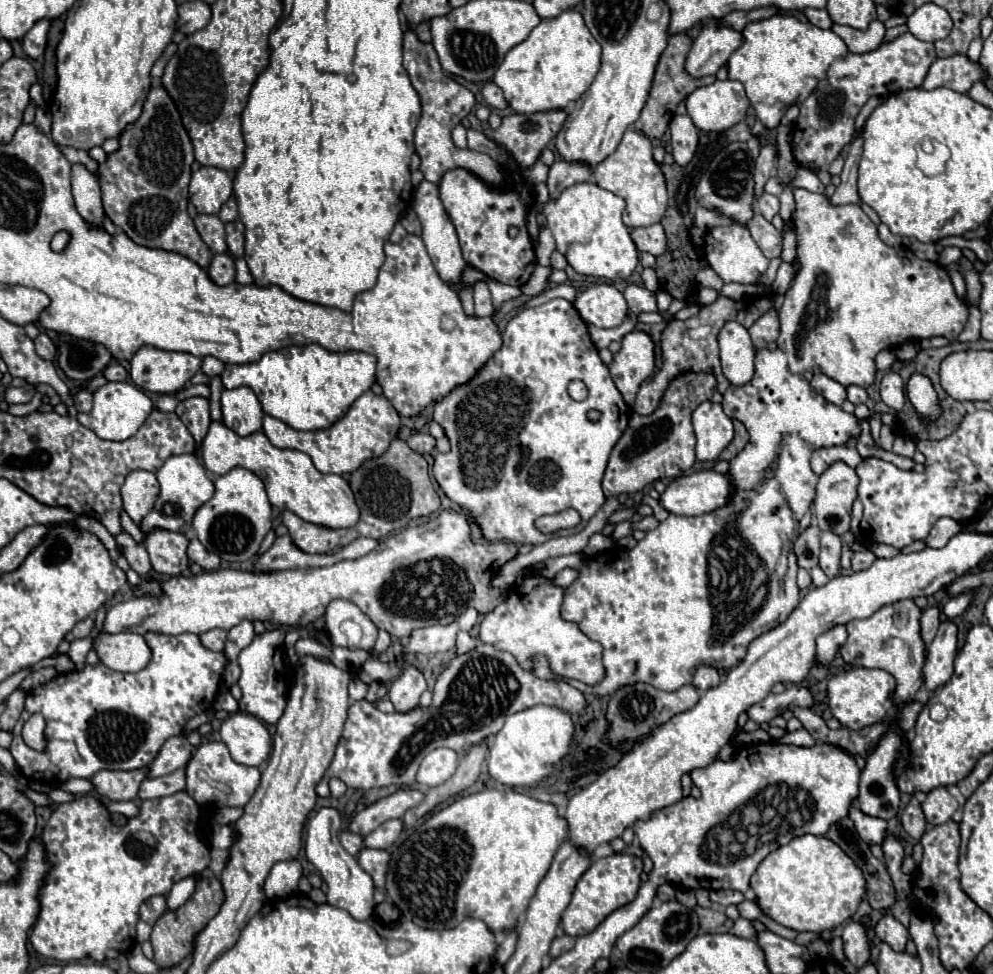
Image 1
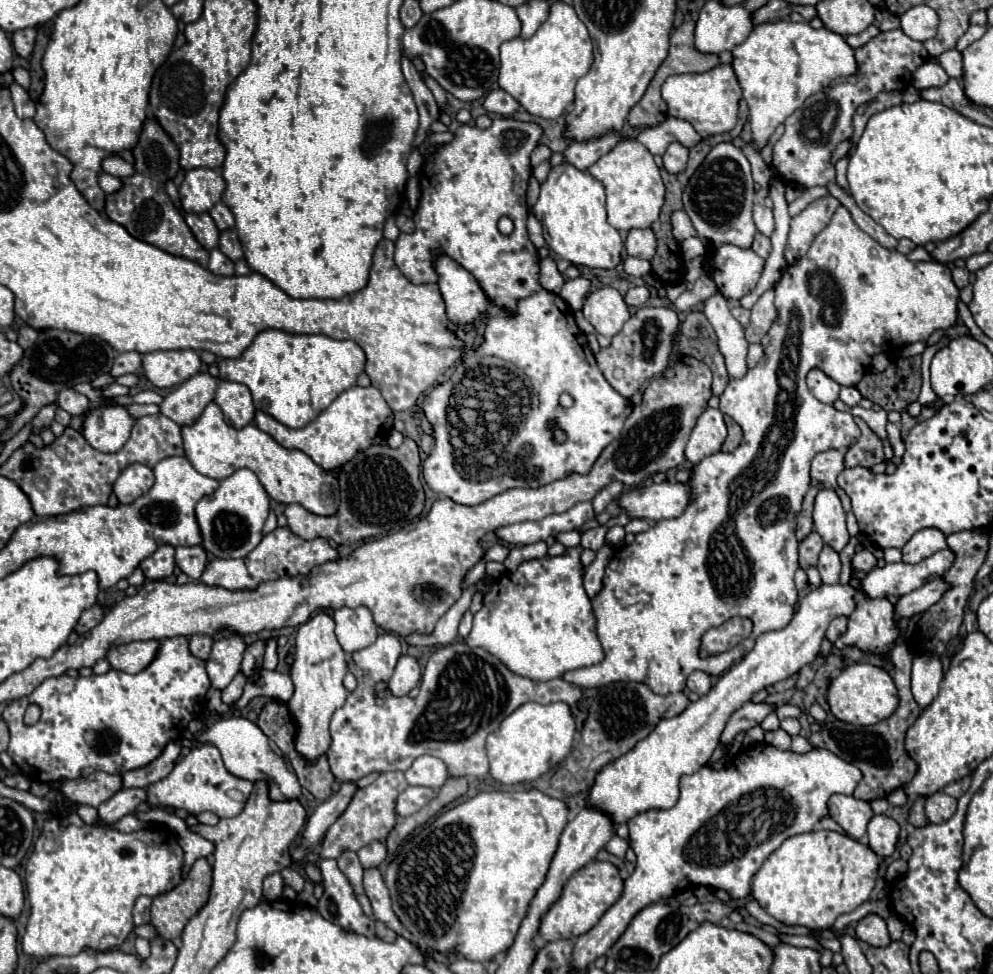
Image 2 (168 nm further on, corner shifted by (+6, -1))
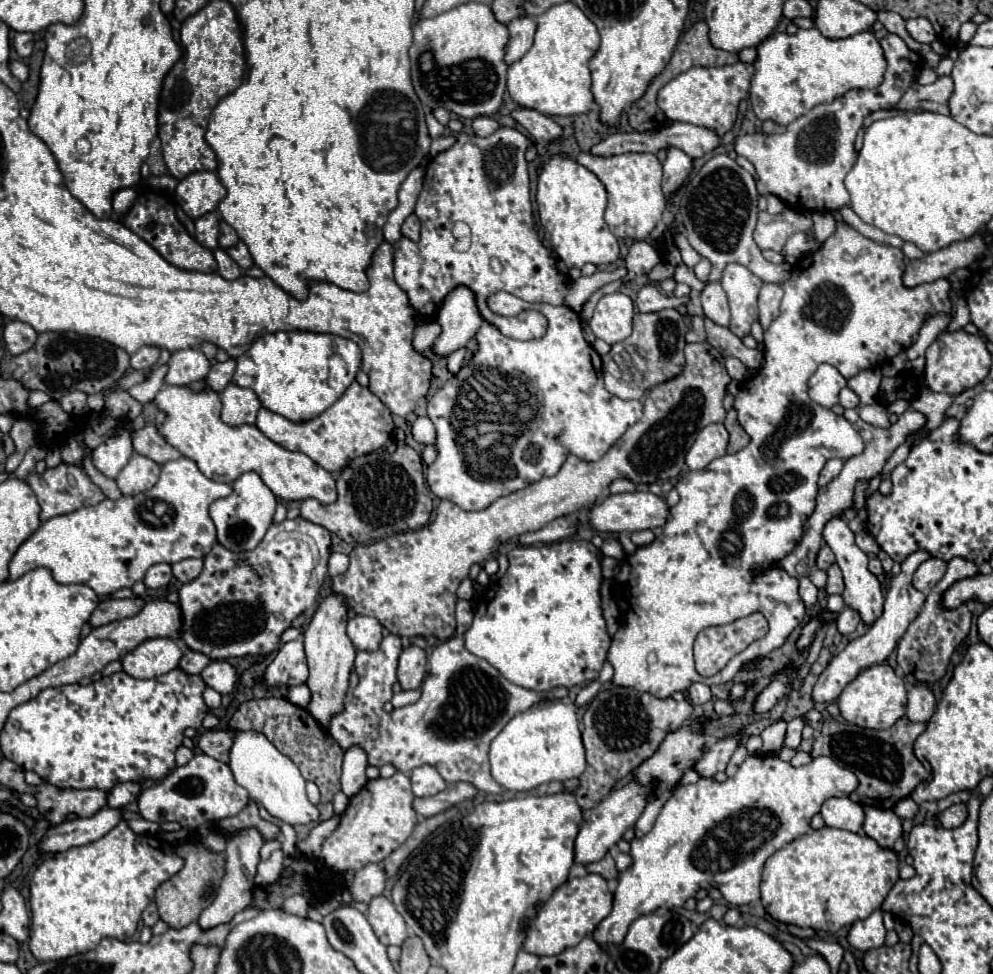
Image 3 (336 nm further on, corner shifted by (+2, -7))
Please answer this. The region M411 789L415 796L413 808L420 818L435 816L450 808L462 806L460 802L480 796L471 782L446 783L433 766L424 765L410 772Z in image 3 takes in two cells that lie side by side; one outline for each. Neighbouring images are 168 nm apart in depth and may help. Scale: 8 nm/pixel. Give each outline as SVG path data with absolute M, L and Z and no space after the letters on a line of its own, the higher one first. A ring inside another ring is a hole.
M424 765L410 772L411 789L415 798L429 798L445 790L446 781L433 766Z
M471 782L447 783L445 790L438 792L429 798L415 798L413 808L420 818L435 816L450 808L462 806L460 802L470 800L474 796L480 796L480 792Z

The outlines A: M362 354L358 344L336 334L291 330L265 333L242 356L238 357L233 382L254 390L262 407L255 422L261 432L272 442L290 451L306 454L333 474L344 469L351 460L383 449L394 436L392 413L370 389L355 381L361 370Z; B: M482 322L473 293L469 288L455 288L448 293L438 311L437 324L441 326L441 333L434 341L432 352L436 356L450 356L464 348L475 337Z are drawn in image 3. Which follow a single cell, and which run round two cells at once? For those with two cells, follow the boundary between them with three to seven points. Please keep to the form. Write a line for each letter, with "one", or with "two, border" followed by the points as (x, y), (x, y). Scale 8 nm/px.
A: two, border (354, 381), (321, 412), (304, 420), (289, 419), (278, 412), (262, 407)
B: one

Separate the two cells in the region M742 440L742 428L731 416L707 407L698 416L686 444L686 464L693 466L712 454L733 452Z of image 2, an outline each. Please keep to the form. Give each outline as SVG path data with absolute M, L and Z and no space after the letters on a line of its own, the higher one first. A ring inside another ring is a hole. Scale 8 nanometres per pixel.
M705 408L698 416L691 436L686 444L686 464L700 464L704 458L721 453L721 446L727 436L727 427L722 412L716 408Z
M723 415L723 420L727 427L727 436L721 446L721 453L730 453L738 448L743 440L742 428L731 416Z

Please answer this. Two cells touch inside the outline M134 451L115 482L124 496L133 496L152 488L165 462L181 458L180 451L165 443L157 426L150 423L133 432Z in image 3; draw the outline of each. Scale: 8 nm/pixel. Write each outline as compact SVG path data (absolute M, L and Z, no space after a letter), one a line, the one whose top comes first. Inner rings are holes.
M150 423L133 432L134 450L144 456L148 456L157 464L181 458L180 451L165 443L164 438L158 434L157 426Z
M134 450L128 464L120 471L115 482L122 491L122 495L133 496L152 488L160 473L160 464Z

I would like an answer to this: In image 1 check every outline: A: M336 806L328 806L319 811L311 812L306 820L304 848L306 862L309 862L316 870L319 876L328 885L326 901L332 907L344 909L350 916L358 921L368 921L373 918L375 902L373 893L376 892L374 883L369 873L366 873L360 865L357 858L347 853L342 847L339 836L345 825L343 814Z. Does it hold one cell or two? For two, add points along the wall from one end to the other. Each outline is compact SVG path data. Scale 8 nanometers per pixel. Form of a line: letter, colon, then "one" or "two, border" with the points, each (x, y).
A: one

